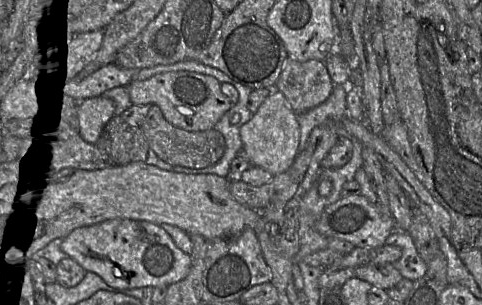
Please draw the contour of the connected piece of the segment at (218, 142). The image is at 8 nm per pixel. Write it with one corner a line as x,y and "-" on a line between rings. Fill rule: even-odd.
153,104
140,128
149,148
163,161
187,168
204,168
220,161
226,152
224,136
214,128
204,131
187,131
169,123
161,109

